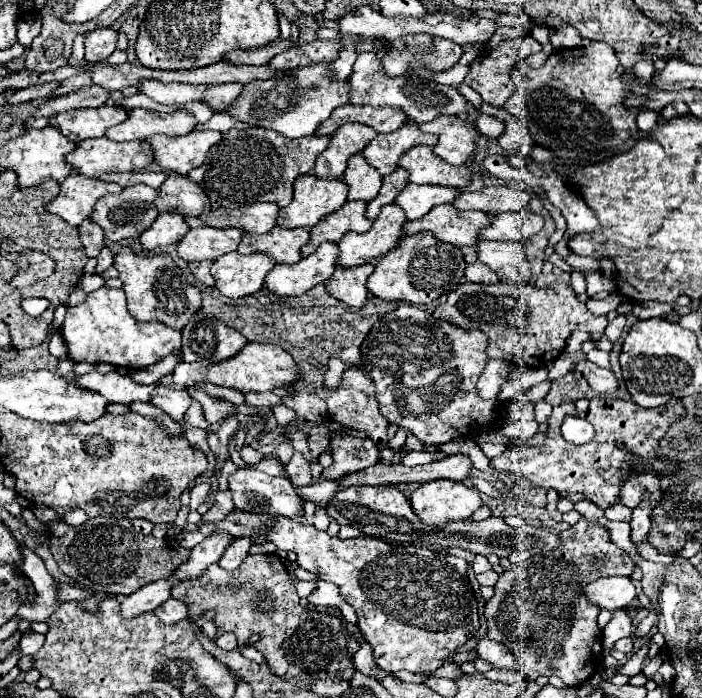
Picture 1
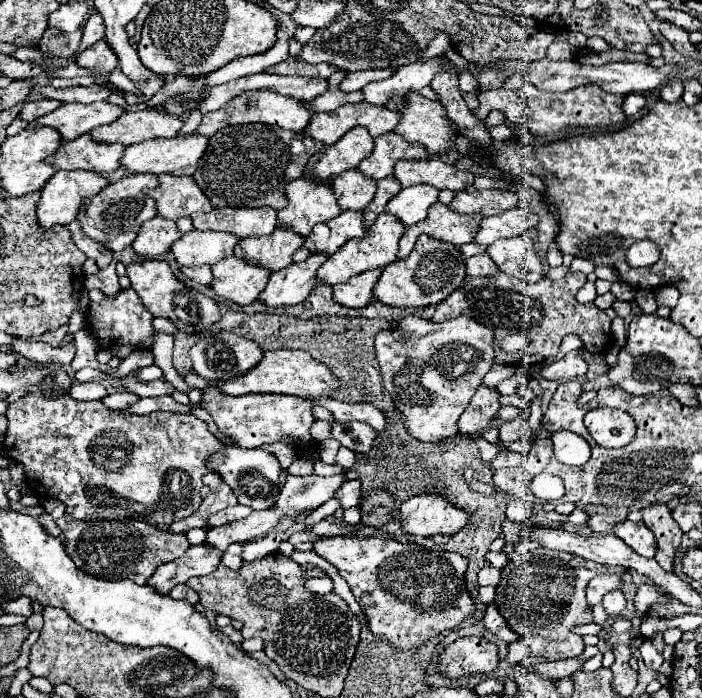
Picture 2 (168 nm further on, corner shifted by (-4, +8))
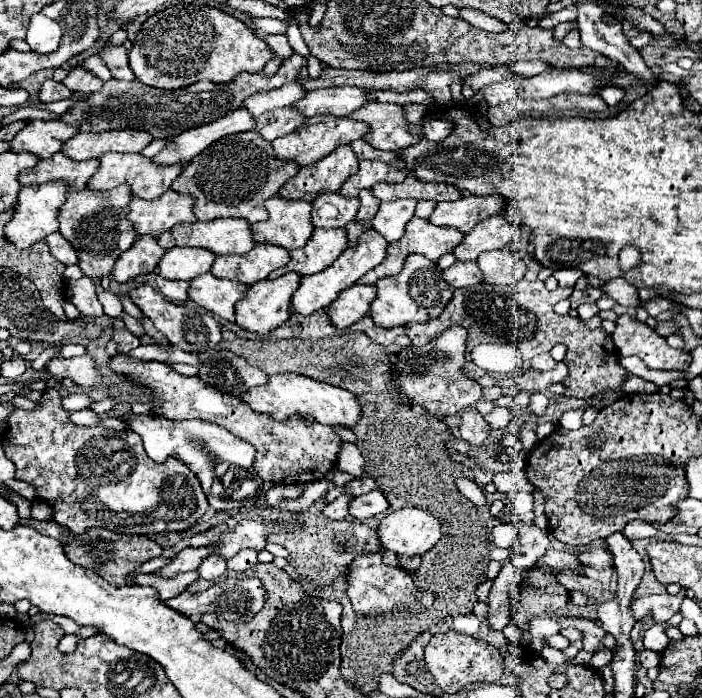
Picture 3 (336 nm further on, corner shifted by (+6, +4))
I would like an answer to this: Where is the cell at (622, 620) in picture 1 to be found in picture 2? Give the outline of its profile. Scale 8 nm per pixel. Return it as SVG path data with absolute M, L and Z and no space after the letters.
M612 590L602 598L602 604L610 616L618 616L626 608L626 598L620 590Z

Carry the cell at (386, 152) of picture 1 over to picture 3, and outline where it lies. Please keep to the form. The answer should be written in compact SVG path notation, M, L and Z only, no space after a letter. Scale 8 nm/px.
M360 160L360 170L350 176L340 188L342 196L358 196L360 190L372 188L376 182L402 182L410 172L404 168L390 166L382 160Z

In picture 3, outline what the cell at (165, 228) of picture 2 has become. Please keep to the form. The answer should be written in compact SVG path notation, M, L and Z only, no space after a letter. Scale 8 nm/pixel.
M140 236L130 250L126 250L114 266L114 280L118 282L126 282L134 276L140 274L148 274L158 266L158 260L162 258L162 254L166 252L166 248L162 248L158 244L158 240L154 240L154 236Z

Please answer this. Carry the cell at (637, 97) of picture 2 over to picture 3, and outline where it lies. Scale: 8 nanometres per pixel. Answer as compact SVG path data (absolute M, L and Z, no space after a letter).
M608 86L606 90L598 92L598 96L600 96L606 104L610 104L610 106L618 106L618 104L624 100L626 90L624 90L624 88L616 88L616 86Z

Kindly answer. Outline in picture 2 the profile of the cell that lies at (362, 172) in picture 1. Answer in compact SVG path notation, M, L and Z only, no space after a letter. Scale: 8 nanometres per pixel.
M348 170L332 182L332 190L338 198L340 210L364 210L374 198L376 182L360 176L360 170Z

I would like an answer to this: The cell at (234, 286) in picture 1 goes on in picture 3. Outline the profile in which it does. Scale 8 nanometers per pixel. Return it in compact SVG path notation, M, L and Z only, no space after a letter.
M206 272L202 276L196 276L190 282L188 298L194 300L198 306L206 308L212 314L222 316L228 322L234 322L234 308L236 302L246 296L248 286L236 280L216 278L212 272Z

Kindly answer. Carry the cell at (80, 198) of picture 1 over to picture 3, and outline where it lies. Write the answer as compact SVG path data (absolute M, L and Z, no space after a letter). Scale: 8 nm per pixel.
M50 180L46 184L34 184L20 190L18 204L14 206L14 218L6 224L6 238L16 244L16 248L28 248L38 240L44 240L48 234L58 230L58 208L66 202L64 198L70 190L62 184L62 180Z

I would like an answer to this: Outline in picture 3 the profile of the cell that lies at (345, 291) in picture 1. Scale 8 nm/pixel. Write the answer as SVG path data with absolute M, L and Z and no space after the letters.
M354 284L338 294L338 300L326 308L330 322L336 328L348 328L350 324L358 322L362 316L368 314L370 302L376 296L374 284Z

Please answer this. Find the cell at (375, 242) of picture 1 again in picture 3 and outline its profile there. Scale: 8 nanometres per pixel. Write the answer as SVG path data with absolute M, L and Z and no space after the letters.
M374 228L362 232L362 236L358 238L358 242L354 246L348 246L336 260L334 264L330 264L326 270L318 272L318 274L310 274L310 276L302 276L300 280L300 288L294 292L292 296L292 312L298 314L312 314L320 308L326 308L332 300L336 300L336 296L340 294L340 290L352 286L358 278L362 278L368 270L372 270L374 266L378 266L384 258L386 258L386 240L382 240L382 236L378 236L378 232L374 232Z

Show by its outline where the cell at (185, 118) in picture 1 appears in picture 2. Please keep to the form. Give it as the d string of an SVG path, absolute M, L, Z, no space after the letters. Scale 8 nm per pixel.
M152 108L128 110L112 124L94 128L90 132L92 140L98 144L138 144L150 138L174 138L184 126L182 120L174 116L164 116L164 112L152 112Z

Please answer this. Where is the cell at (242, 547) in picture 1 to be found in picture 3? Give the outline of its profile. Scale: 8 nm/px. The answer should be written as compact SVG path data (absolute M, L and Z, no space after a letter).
M210 554L200 566L198 566L198 574L200 578L206 580L216 580L226 572L226 560L222 560L222 556L214 556Z

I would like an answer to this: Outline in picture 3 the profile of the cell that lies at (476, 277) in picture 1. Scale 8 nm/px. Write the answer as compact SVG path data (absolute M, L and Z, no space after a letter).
M474 260L472 262L456 262L454 266L446 268L442 272L442 276L454 288L474 286L474 284L482 282L482 272L480 272L480 268L478 268L478 264Z

